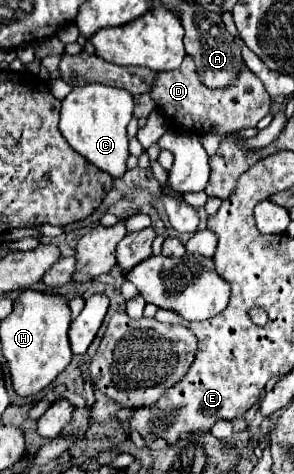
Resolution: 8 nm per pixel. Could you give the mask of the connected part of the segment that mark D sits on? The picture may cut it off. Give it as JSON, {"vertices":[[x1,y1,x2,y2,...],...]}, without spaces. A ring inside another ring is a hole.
{"vertices":[[184,57,176,71,158,73,156,85,152,87,152,97,172,127,182,127,192,133,230,133,256,127,256,123,268,115,272,103,266,89,260,85,260,79,254,73,248,73,246,67,240,71,240,77,232,89,208,89,200,83,192,57]]}

